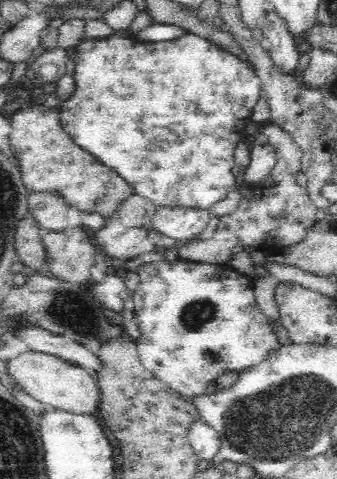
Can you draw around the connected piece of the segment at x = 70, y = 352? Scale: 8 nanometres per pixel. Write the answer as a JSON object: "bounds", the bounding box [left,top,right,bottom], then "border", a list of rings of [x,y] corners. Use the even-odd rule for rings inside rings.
{"bounds":[16,326,102,373],"border":[[[26,326],[16,332],[16,338],[24,341],[32,351],[59,356],[92,373],[102,370],[102,361],[96,352],[88,350],[71,335],[58,336],[40,328]]]}

